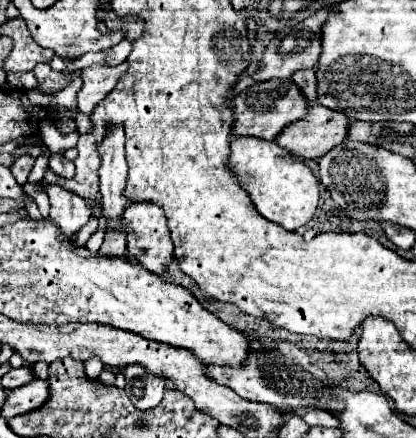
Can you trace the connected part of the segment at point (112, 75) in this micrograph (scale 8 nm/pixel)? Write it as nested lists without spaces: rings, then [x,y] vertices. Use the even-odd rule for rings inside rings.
[[[128,61],[110,67],[110,65],[90,65],[84,69],[82,73],[82,89],[78,91],[78,111],[84,113],[92,113],[94,107],[104,99],[104,95],[108,95],[108,91],[112,91],[116,87],[116,83],[120,81],[120,77],[126,73]]]

